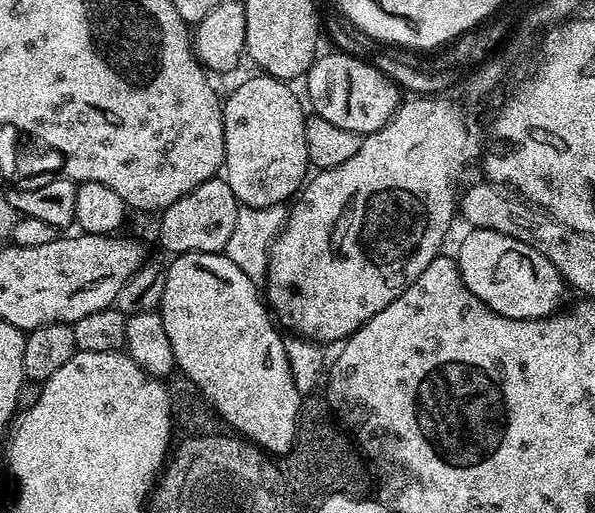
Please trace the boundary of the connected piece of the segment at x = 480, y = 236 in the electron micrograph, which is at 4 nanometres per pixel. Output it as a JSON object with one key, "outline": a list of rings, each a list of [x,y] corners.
{"outline":[[[471,229],[469,233],[458,246],[456,261],[468,292],[477,300],[500,316],[520,321],[549,318],[561,307],[558,305],[568,293],[568,287],[560,272],[556,272],[554,265],[540,256],[536,248],[528,248],[528,244],[512,236],[504,236],[504,232]]]}

